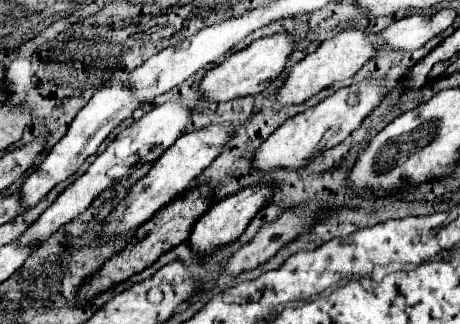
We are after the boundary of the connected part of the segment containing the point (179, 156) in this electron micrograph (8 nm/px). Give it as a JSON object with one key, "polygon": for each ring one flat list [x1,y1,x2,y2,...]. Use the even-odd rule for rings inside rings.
{"polygon":[[221,121,221,123,211,123,203,129,195,129,191,133,183,133,151,167,151,171,139,179,129,195,117,205,115,213,107,219,107,225,103,229,103,235,105,237,111,237,111,235,121,235,121,233,127,233,131,229,137,229,141,227,145,221,149,221,157,211,159,207,167,205,171,199,175,199,175,195,183,193,189,183,193,179,197,179,205,169,207,165,211,165,219,153,223,151,223,147,227,145,227,139,231,139,231,133,235,131,235,125,229,123,229,121]]}

